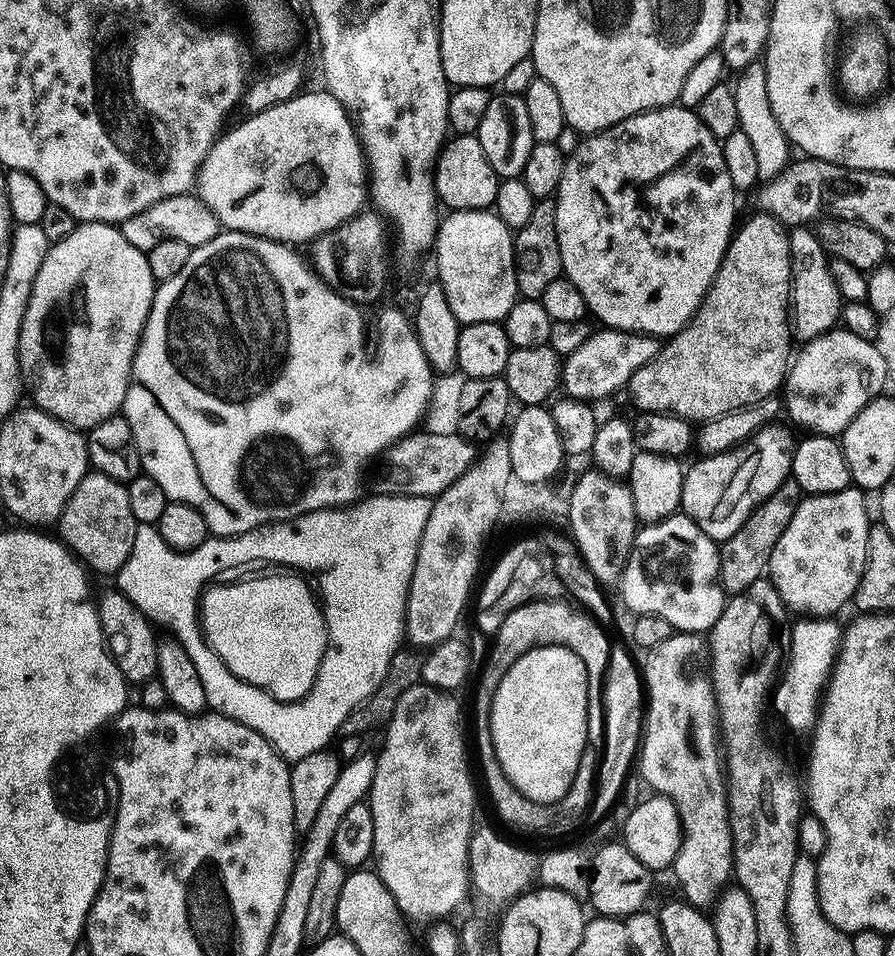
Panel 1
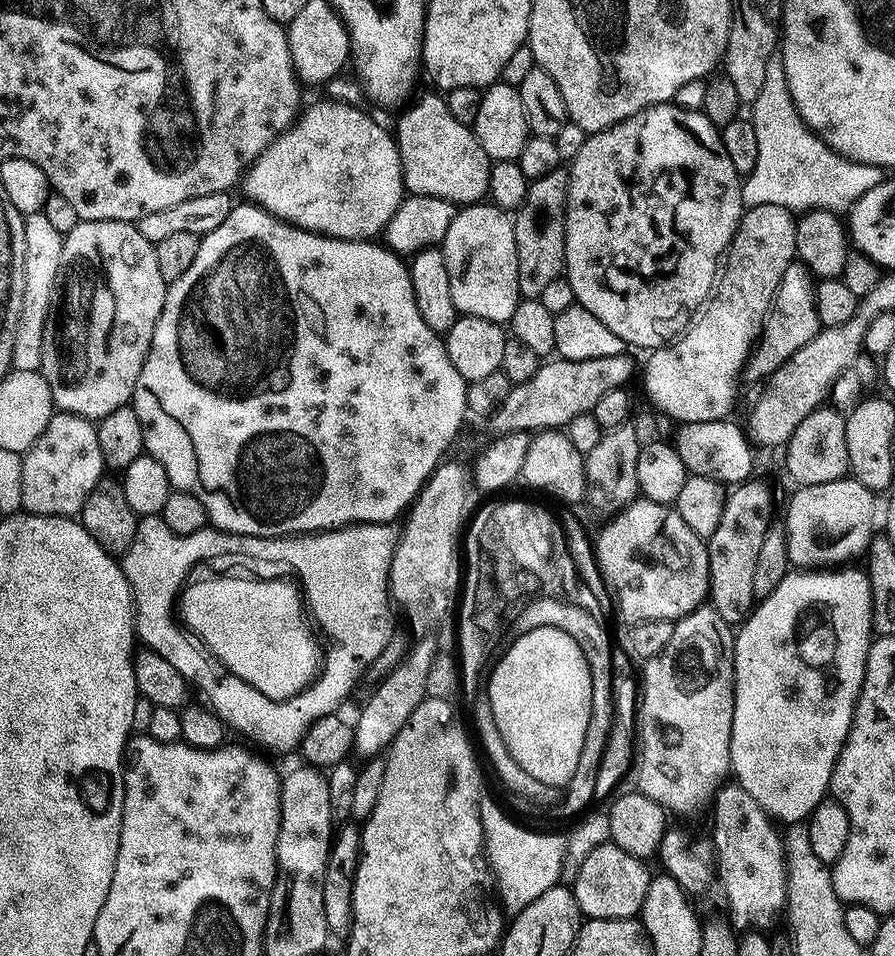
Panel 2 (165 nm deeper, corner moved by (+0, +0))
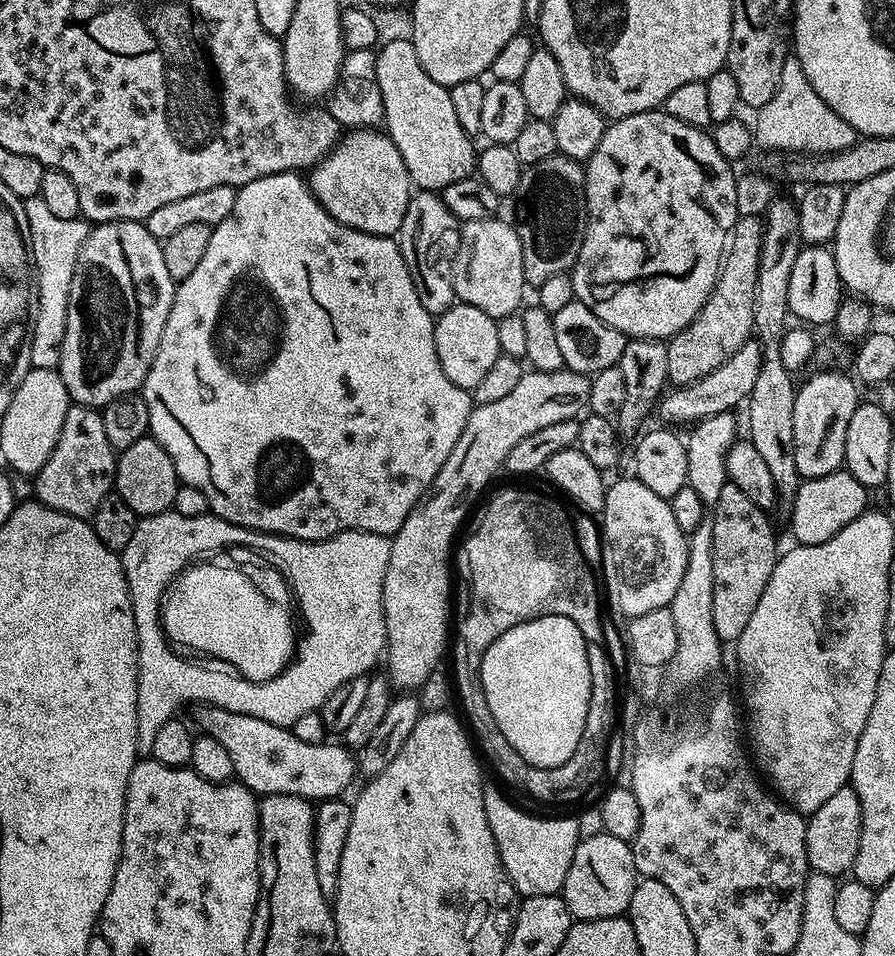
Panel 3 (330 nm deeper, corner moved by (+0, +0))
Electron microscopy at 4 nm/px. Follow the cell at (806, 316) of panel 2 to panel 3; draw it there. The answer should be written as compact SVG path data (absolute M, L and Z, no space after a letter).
M749 338L726 362L722 362L710 374L698 378L692 384L673 387L665 391L660 397L658 405L658 416L665 425L680 426L676 424L695 425L706 418L714 418L723 412L732 412L736 407L747 401L750 390L754 390L754 382L758 379L758 370L762 370L763 350L760 349L760 342L755 338Z

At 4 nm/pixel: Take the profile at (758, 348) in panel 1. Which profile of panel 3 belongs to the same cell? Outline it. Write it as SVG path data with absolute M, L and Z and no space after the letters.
M737 215L734 226L728 235L724 247L724 259L720 261L720 277L716 280L710 298L702 306L692 323L684 327L678 335L667 341L668 346L668 379L673 385L683 386L692 384L698 378L710 374L734 350L738 350L749 340L754 332L754 290L758 286L758 262L760 261L760 247L764 237L764 221L760 216Z

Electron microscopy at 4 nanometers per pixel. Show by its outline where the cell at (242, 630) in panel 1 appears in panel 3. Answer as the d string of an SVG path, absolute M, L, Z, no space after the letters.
M204 562L185 567L164 593L165 637L173 645L181 644L213 656L213 661L234 665L235 671L248 680L266 682L274 678L291 664L298 643L298 632L292 629L287 610L263 596L238 569L200 563Z

